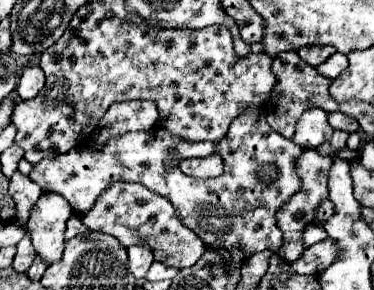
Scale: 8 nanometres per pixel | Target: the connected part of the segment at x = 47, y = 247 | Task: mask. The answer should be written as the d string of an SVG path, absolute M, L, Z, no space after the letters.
M45 193L31 209L27 231L31 233L33 247L41 259L55 263L63 255L65 223L73 215L67 199L57 193Z

